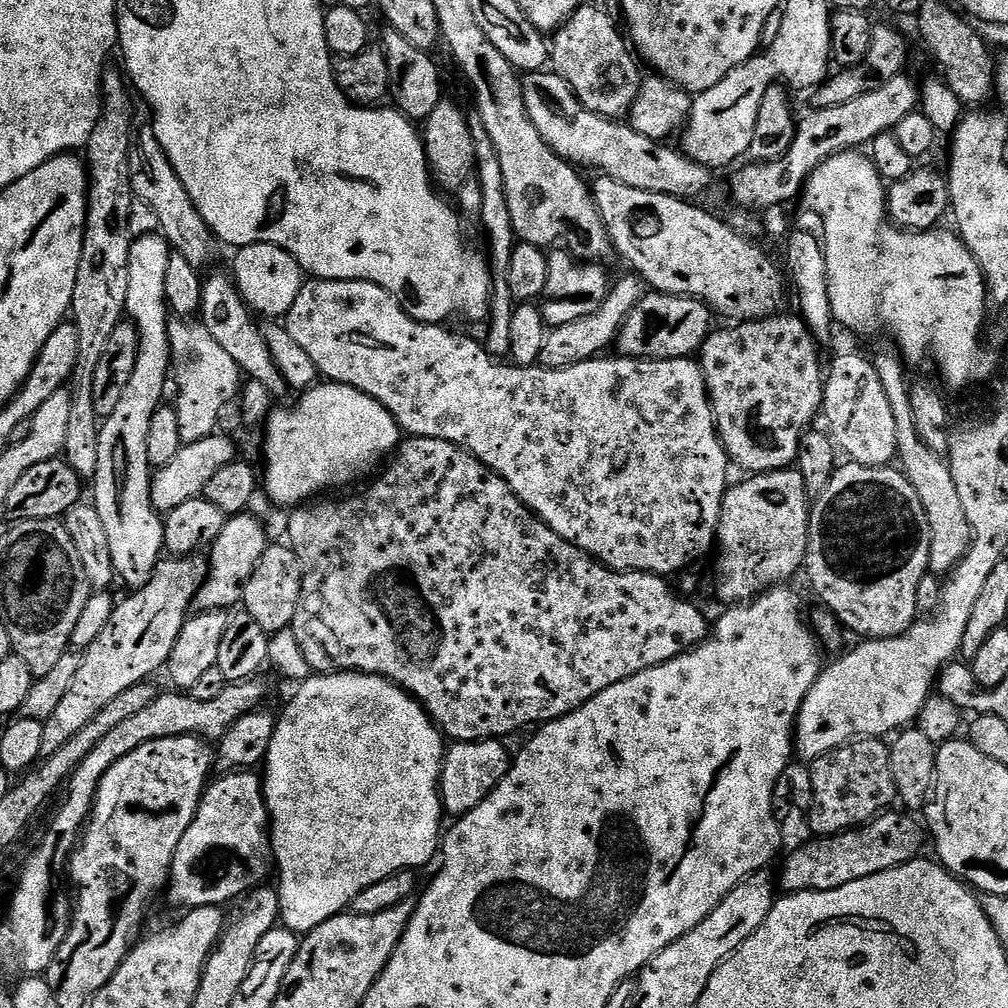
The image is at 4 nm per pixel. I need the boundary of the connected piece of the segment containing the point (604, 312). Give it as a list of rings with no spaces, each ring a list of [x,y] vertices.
[[[628,274],[625,280],[615,281],[614,287],[610,292],[610,299],[603,308],[594,316],[587,316],[578,322],[558,326],[549,331],[546,338],[541,359],[549,368],[569,368],[578,366],[578,362],[597,359],[608,347],[617,343],[621,329],[624,327],[626,318],[637,311],[637,305],[640,304],[645,295],[646,288],[635,275]]]

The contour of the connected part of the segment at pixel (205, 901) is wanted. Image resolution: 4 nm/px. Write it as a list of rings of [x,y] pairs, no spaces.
[[[241,770],[231,774],[221,775],[220,781],[209,783],[204,799],[200,801],[200,809],[194,818],[194,822],[190,826],[190,830],[186,830],[186,834],[182,838],[182,842],[178,842],[178,850],[172,859],[172,874],[170,877],[170,893],[172,892],[172,900],[176,904],[181,904],[184,910],[194,908],[220,908],[228,904],[231,900],[236,900],[239,896],[247,897],[249,894],[257,891],[265,883],[264,880],[268,875],[274,872],[274,853],[272,850],[272,829],[270,827],[270,817],[268,815],[268,801],[264,798],[264,789],[262,787],[261,777],[252,770]]]

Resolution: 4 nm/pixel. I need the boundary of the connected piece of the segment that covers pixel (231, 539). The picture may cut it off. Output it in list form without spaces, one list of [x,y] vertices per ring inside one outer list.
[[[255,514],[231,517],[225,523],[222,534],[218,534],[218,538],[210,545],[212,556],[210,555],[208,581],[200,591],[199,607],[204,612],[219,612],[232,610],[235,604],[239,605],[243,601],[245,588],[251,584],[256,567],[268,553],[269,547],[270,533]]]

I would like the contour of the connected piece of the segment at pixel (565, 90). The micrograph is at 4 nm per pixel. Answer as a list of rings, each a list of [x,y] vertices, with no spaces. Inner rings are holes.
[[[552,70],[531,73],[526,80],[526,96],[534,109],[534,119],[544,141],[573,166],[585,164],[600,168],[603,175],[614,178],[634,190],[677,196],[680,200],[699,201],[699,196],[712,184],[713,173],[683,151],[668,148],[667,143],[638,134],[627,123],[608,120],[591,112],[564,81]]]

